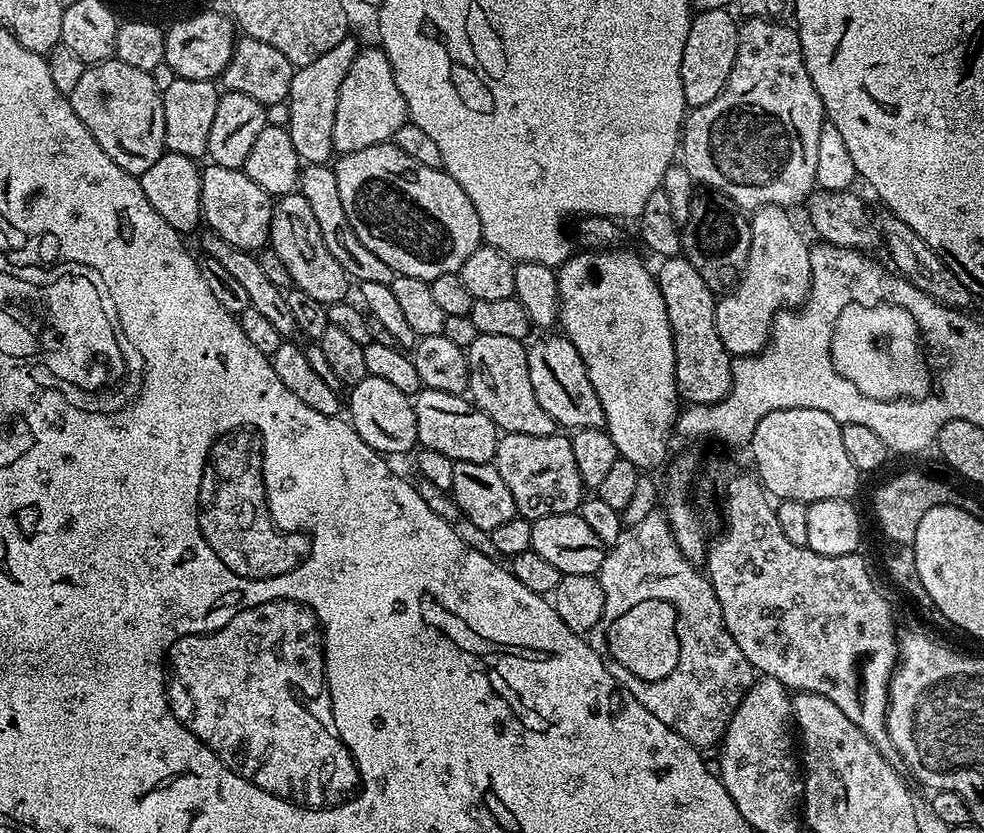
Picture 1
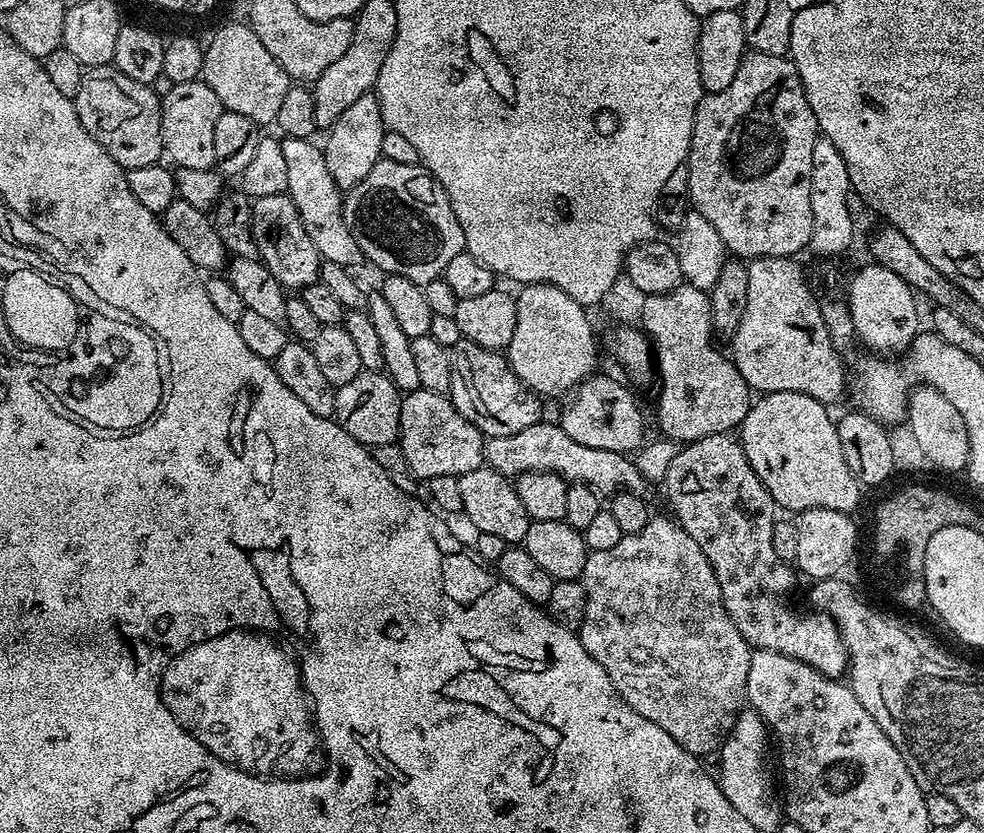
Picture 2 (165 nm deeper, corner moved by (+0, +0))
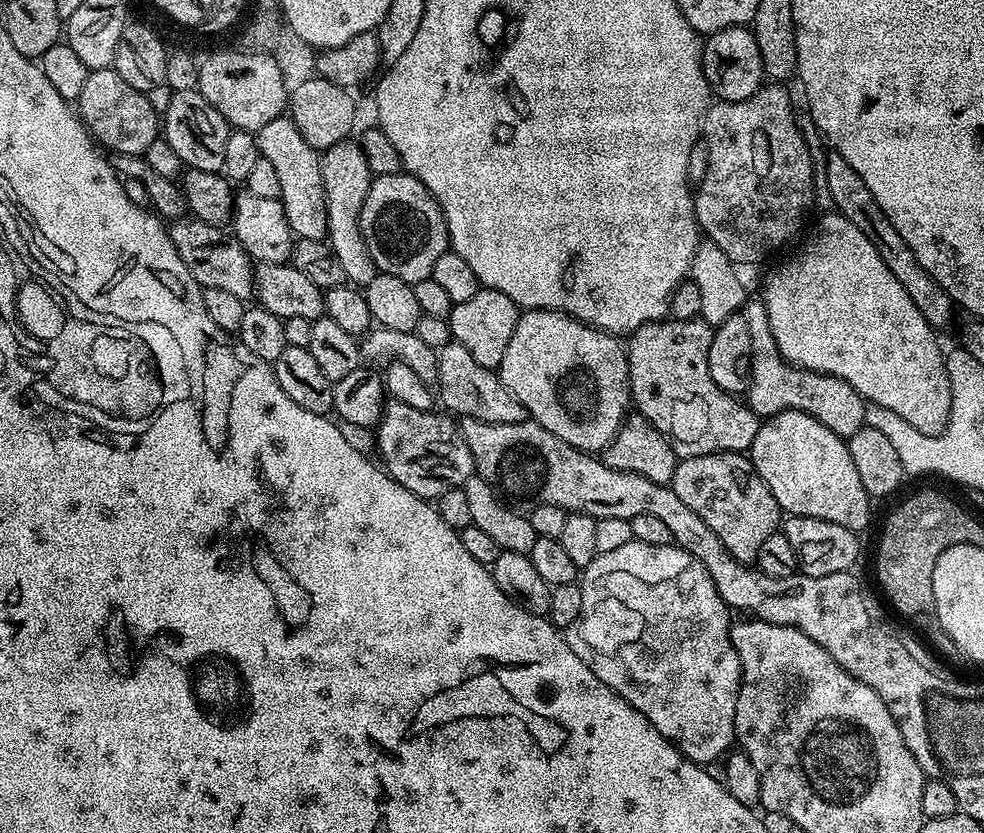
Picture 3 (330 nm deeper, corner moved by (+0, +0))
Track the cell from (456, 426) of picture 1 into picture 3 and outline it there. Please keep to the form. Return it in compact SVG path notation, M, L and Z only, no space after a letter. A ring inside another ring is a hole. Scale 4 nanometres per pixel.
M392 402L385 407L380 423L374 428L376 452L384 471L402 486L406 486L406 490L418 494L429 502L435 501L436 497L441 496L446 490L461 487L474 474L470 446L466 446L457 421L451 415L439 416L438 413L436 410L430 412L414 410L414 406Z

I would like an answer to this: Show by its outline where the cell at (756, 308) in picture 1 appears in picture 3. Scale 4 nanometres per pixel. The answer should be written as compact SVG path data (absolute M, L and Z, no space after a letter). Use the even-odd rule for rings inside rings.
M749 299L742 308L742 315L746 318L746 326L750 326L752 347L752 380L748 383L746 403L757 416L767 418L786 410L798 410L818 418L826 430L834 430L834 434L845 438L865 427L866 401L856 393L854 386L850 386L850 382L842 382L842 378L824 376L805 368L795 368L784 361L774 342L763 299Z

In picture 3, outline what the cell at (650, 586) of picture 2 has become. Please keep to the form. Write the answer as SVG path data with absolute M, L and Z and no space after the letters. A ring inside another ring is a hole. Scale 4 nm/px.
M632 539L618 550L599 553L590 566L582 569L578 583L582 590L582 611L566 630L570 650L574 650L574 654L578 654L578 658L582 658L582 662L586 662L586 666L590 666L590 670L610 686L610 690L617 692L627 704L638 710L638 714L647 718L658 734L675 744L683 756L701 766L711 765L711 760L718 759L720 755L723 757L736 740L732 700L738 702L740 693L740 681L736 678L740 659L738 654L732 656L734 646L728 648L732 641L730 629L724 632L724 613L730 610L729 606L722 602L722 594L718 594L718 586L714 586L714 578L710 578L706 566L702 566L694 554L676 547L675 543L650 546ZM654 564L658 568L662 568L662 564L678 568L674 572L660 572L660 576L670 576L666 580L676 580L676 584L696 584L692 588L698 592L698 606L686 604L682 610L682 606L676 608L676 604L672 604L670 612L678 610L678 616L674 614L674 618L668 618L668 624L660 624L664 620L656 618L658 630L642 632L642 638L638 634L610 636L612 630L600 628L600 618L592 618L594 614L590 610L594 608L594 602L608 596L622 596L618 588L620 574L614 572L622 572L622 576L632 578L628 584L636 586L636 570L652 570ZM634 640L646 640L652 644L652 648L656 648L656 656L652 654L652 660L646 660L646 664L628 664L632 660L628 660L624 652L632 652Z

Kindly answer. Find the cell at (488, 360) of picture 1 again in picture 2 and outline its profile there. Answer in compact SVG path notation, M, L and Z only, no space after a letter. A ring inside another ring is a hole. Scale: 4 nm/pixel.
M462 338L450 352L454 357L451 402L458 414L462 414L462 418L469 420L485 437L518 434L518 430L527 430L541 423L541 397L530 391L518 374L514 374L503 351L495 352Z

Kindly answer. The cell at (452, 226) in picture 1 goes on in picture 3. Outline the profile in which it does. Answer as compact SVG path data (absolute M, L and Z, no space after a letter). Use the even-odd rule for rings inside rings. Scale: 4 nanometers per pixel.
M403 170L373 179L366 202L362 202L360 229L377 269L411 285L429 279L434 262L450 248L448 227L438 202L418 178Z

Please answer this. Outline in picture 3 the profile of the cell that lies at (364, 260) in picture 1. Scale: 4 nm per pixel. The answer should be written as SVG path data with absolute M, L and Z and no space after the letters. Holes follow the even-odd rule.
M285 114L274 118L274 122L262 126L262 130L255 133L256 145L260 147L260 154L266 158L266 162L274 165L282 185L280 201L286 210L286 222L290 222L290 230L293 237L302 240L324 240L328 234L328 211L326 210L326 194L322 186L322 166L320 165L320 152L298 134L298 126L294 126L291 115Z

